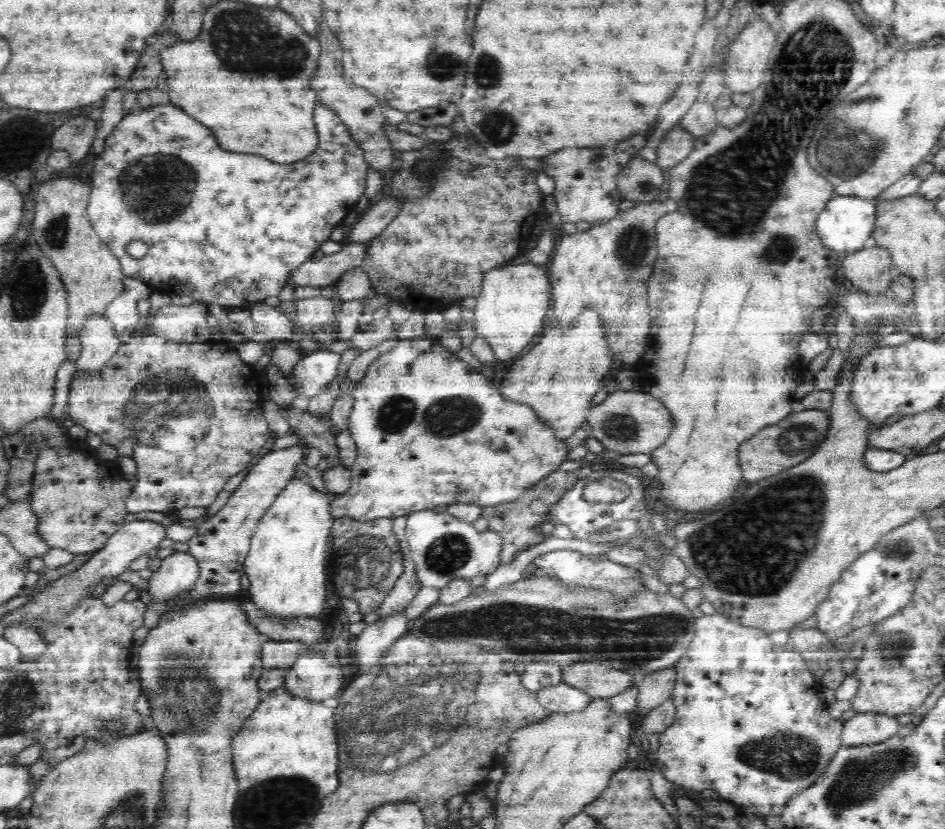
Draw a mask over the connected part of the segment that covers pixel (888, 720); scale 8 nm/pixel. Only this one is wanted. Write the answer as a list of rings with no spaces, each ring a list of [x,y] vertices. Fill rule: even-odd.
[[[858,713],[842,724],[844,747],[879,744],[902,731],[896,716],[880,713]]]

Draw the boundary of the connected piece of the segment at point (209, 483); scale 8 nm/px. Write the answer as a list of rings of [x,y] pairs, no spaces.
[[[156,334],[131,336],[127,343],[121,343],[116,354],[100,370],[79,370],[74,374],[69,384],[69,397],[66,402],[66,424],[76,424],[87,428],[101,436],[106,444],[110,440],[110,444],[116,446],[127,438],[133,442],[131,456],[137,464],[137,482],[125,502],[128,512],[140,514],[154,511],[174,515],[177,510],[186,508],[186,506],[207,507],[215,500],[228,479],[244,470],[251,458],[262,450],[262,446],[268,442],[268,438],[271,436],[266,418],[262,413],[262,400],[253,398],[252,395],[249,382],[251,369],[252,367],[242,360],[236,348],[228,346],[226,342],[176,343],[174,339],[158,337]]]

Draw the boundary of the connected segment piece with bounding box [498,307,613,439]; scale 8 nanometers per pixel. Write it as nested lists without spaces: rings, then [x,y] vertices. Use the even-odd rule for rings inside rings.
[[[592,307],[586,308],[568,330],[560,330],[556,324],[544,328],[538,344],[515,360],[504,382],[498,385],[502,386],[500,394],[506,400],[529,404],[542,421],[549,422],[558,438],[566,439],[587,422],[593,402],[601,396],[602,379],[613,364],[604,320]]]

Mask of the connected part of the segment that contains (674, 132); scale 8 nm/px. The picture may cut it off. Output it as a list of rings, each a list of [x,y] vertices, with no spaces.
[[[680,125],[674,126],[656,149],[657,160],[654,164],[664,171],[678,166],[683,159],[690,156],[690,152],[695,146],[695,140],[695,137],[689,134],[685,128]]]

